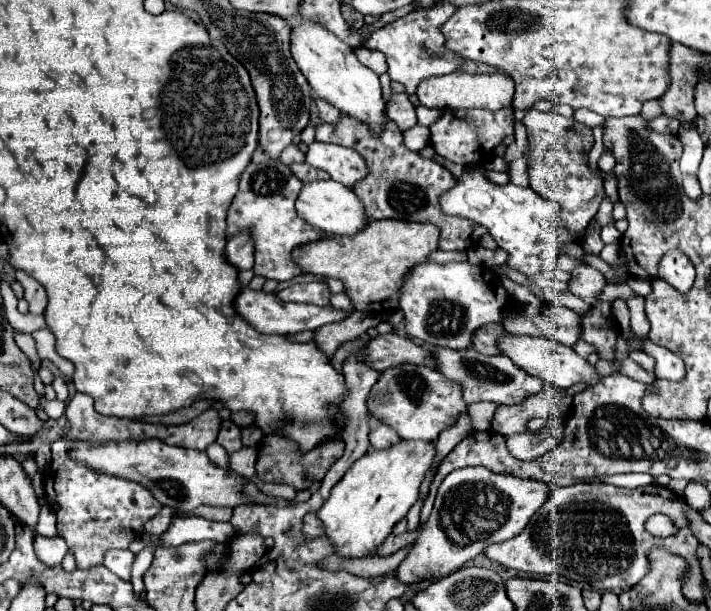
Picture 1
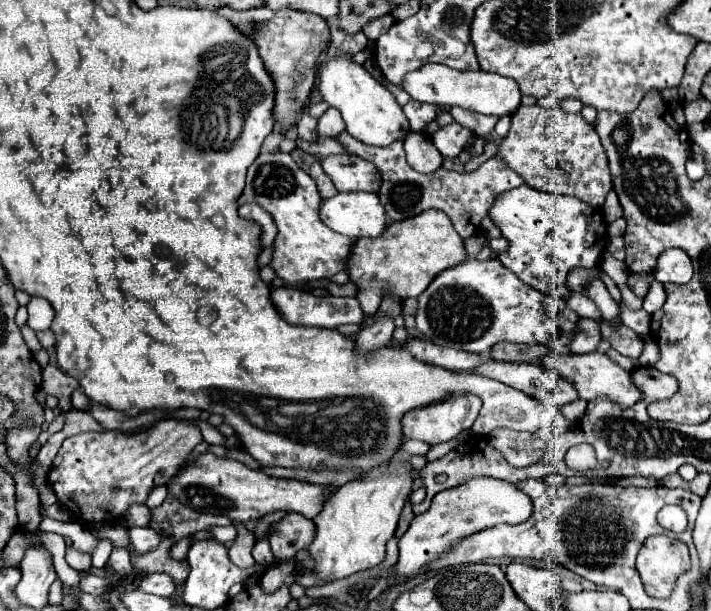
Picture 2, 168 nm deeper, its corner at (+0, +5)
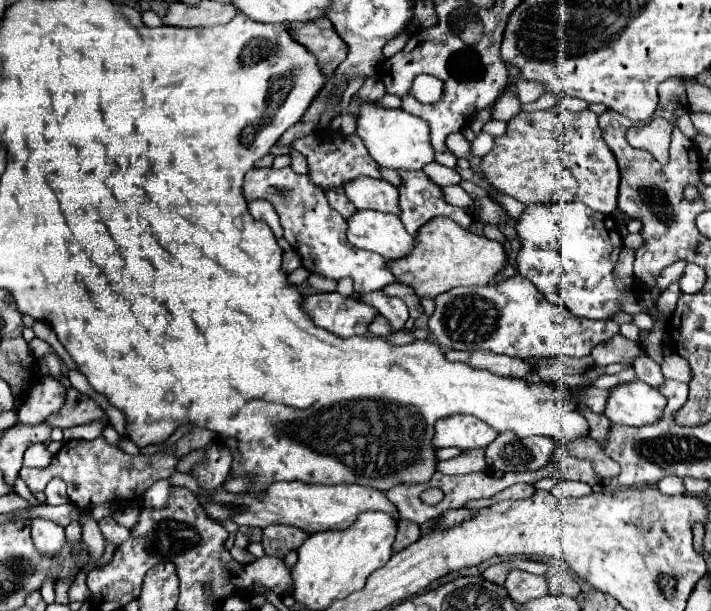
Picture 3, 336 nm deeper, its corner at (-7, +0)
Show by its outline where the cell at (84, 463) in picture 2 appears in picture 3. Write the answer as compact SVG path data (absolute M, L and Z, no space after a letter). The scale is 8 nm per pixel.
M100 436L94 440L68 440L68 442L64 442L60 452L52 458L50 466L46 466L46 468L23 466L20 470L20 478L34 493L43 491L46 484L50 482L50 478L58 476L68 484L70 502L82 510L90 510L94 506L108 504L108 502L110 504L132 502L134 492L136 492L136 500L138 500L154 482L176 474L178 460L180 458L168 450L160 450L152 456L146 456L146 454L132 456L116 446L106 444L104 438Z

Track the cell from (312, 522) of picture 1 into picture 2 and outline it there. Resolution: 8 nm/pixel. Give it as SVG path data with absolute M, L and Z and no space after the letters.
M287 513L281 521L273 525L273 531L267 537L267 541L277 559L293 559L297 551L305 549L313 541L313 537L313 521L305 519L299 513Z

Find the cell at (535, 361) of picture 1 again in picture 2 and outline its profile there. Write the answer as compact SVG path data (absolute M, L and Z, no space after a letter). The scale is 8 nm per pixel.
M593 351L587 355L547 355L545 367L555 369L555 371L559 371L561 377L569 379L575 385L579 397L585 401L593 401L597 397L607 397L609 401L615 401L617 405L621 405L621 409L629 409L641 399L641 391L633 383L631 373L625 371L623 367L619 367L615 361L611 361L605 353Z

